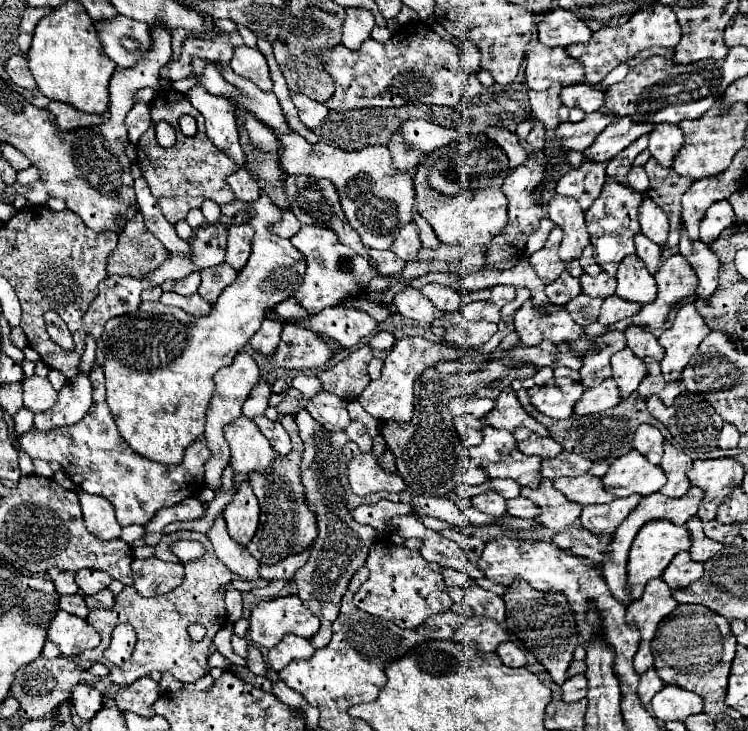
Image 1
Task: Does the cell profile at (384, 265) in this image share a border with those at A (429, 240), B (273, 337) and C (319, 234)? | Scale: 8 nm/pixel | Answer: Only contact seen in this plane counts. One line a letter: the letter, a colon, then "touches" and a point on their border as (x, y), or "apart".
A: apart
B: apart
C: touches (376, 268)

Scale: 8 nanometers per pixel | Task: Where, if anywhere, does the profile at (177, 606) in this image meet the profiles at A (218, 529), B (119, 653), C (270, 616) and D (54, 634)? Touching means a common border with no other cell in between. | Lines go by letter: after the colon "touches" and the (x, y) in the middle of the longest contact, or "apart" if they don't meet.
A: touches (217, 557)
B: touches (110, 642)
C: apart
D: touches (97, 632)

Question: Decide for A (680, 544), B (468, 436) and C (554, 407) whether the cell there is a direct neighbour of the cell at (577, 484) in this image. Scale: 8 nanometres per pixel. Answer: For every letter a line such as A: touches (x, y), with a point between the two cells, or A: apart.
A: apart
B: apart
C: apart

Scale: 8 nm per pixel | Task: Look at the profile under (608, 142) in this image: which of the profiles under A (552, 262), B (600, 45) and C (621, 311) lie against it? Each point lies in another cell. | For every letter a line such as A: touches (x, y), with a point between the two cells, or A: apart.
A: apart
B: apart
C: apart

